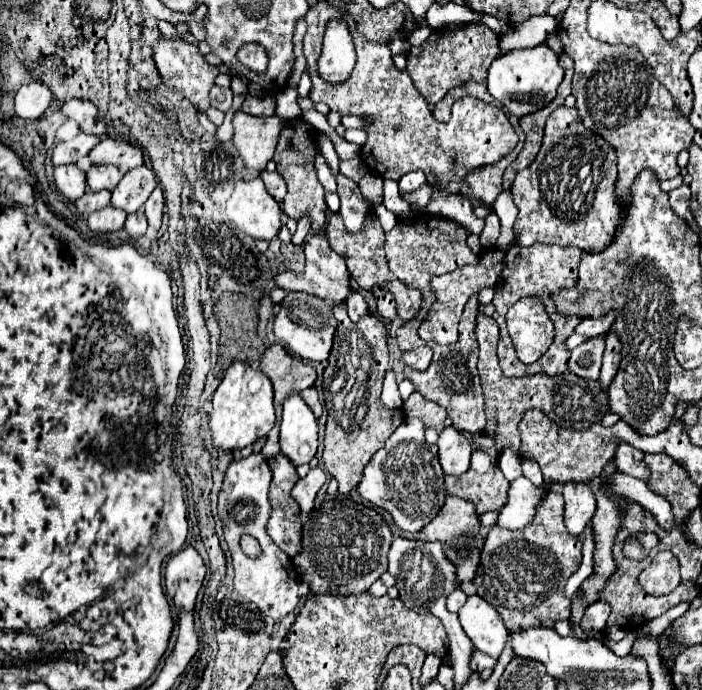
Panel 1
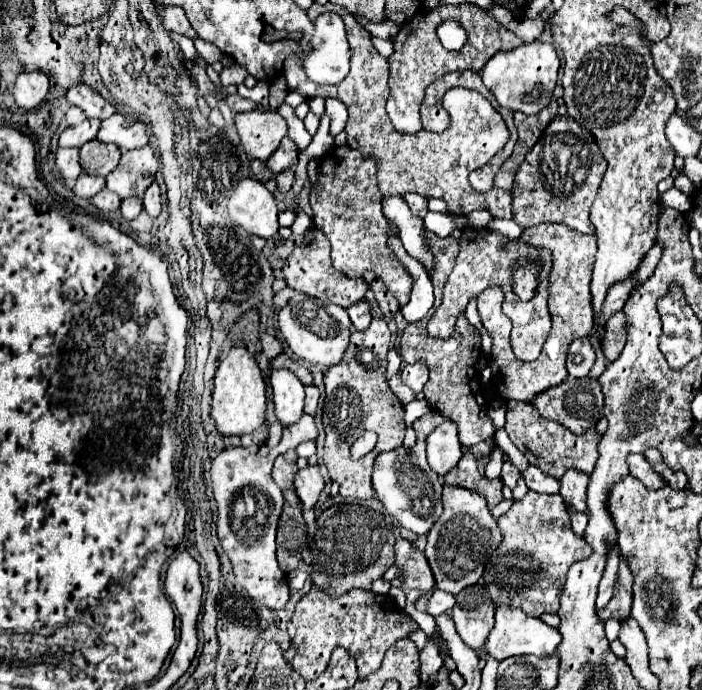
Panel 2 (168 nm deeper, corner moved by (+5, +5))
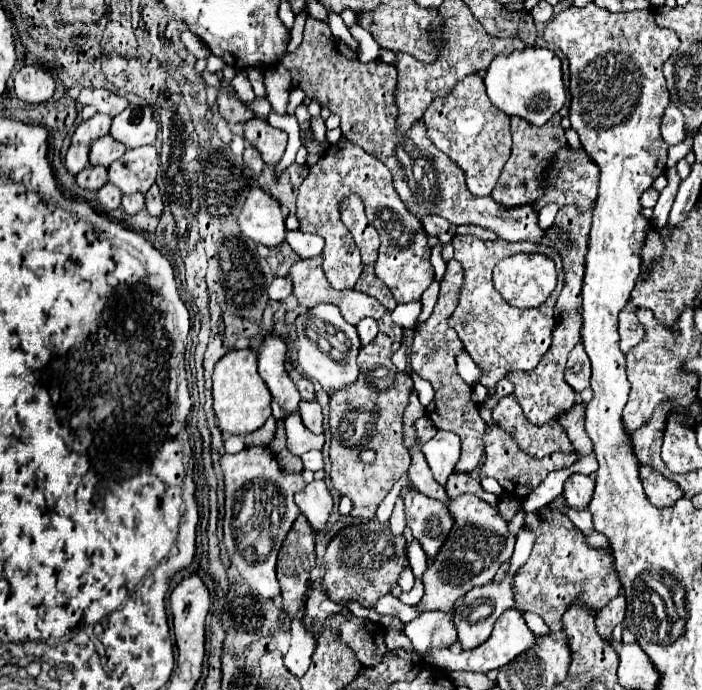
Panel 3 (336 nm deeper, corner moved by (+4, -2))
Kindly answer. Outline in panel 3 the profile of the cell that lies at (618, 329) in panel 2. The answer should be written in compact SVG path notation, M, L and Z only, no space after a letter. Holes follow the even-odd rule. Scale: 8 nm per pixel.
M624 308L620 312L618 332L620 332L620 348L622 348L622 352L628 352L630 348L634 348L644 338L644 330L642 330L640 320L636 318L634 310Z

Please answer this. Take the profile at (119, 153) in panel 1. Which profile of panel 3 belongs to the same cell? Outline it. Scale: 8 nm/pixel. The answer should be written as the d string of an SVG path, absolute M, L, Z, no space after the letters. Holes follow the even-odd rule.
M128 106L120 116L114 118L110 134L126 148L138 148L152 144L156 138L156 118L150 106Z

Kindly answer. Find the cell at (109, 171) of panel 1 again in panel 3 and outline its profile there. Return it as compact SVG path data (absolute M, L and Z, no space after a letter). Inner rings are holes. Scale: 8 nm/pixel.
M106 134L104 138L98 138L92 144L90 150L90 164L102 164L102 166L110 166L114 160L118 160L122 154L126 152L126 146L122 142L116 142L110 134Z

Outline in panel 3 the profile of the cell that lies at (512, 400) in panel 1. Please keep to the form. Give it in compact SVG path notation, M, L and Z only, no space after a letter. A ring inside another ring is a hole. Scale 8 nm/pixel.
M576 404L572 410L562 414L558 418L558 424L566 428L568 438L580 456L588 456L592 452L592 442L584 430L584 406L582 404Z

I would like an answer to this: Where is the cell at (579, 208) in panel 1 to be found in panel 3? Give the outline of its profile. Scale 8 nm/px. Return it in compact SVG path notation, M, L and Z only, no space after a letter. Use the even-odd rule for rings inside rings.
M566 146L556 154L548 186L544 196L534 204L534 210L540 210L550 202L558 206L574 204L580 210L586 210L596 200L598 178L598 166L586 156L586 152L576 152Z

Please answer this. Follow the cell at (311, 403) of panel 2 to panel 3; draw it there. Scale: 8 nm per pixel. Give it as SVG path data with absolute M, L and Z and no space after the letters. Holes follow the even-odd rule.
M316 400L300 402L300 410L298 412L300 412L300 418L302 418L304 426L310 432L314 432L314 434L322 434L324 432L324 428L322 428L324 416L322 416L322 408L320 408L320 404Z

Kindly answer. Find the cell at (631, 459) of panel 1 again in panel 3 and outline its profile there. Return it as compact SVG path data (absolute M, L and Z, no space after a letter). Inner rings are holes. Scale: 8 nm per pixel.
M642 466L640 476L642 476L642 482L644 482L644 490L646 490L648 500L658 508L674 506L676 500L680 500L684 496L676 482L668 480L666 476L652 470L650 466Z

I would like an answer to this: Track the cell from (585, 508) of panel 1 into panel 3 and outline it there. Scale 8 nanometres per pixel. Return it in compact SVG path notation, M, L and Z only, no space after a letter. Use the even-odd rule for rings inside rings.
M572 474L564 482L562 496L568 500L570 506L586 508L588 502L592 500L592 490L594 490L594 478L584 474Z

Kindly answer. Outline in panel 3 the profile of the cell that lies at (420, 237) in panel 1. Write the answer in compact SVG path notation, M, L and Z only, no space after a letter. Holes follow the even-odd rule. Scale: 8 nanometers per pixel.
M450 260L446 266L444 280L440 284L440 295L438 302L432 312L432 316L414 328L414 342L410 350L410 366L412 372L416 372L420 378L428 380L436 392L432 404L426 406L426 416L432 420L432 424L438 430L448 430L460 436L462 440L462 456L456 464L456 472L472 472L474 468L480 466L482 456L484 456L484 420L478 414L478 404L472 400L472 386L468 386L456 372L456 354L464 350L458 334L454 328L450 328L448 318L454 312L459 299L462 285L464 284L464 274L462 266L456 260Z

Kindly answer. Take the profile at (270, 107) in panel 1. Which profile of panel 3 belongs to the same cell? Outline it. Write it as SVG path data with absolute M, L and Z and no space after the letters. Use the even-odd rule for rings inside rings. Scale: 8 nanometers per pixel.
M220 92L216 102L218 102L218 110L220 110L222 118L226 122L230 122L230 124L238 124L238 122L244 124L244 122L248 122L254 116L254 112L248 106L244 106L240 100L236 100L234 94Z

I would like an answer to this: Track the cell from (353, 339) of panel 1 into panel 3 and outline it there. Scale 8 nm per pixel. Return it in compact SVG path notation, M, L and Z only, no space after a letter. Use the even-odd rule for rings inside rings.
M380 332L368 346L362 346L358 366L358 380L330 398L330 480L342 496L348 496L354 502L354 518L372 520L378 504L410 466L410 454L402 444L402 414L414 388L410 374L398 374L392 364L392 340L384 332ZM364 450L376 452L372 464L360 460L360 452Z

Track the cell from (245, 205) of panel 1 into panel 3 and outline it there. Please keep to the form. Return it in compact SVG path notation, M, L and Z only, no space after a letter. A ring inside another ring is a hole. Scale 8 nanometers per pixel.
M258 186L250 190L246 204L238 216L238 224L246 238L268 248L282 244L286 236L280 204Z

